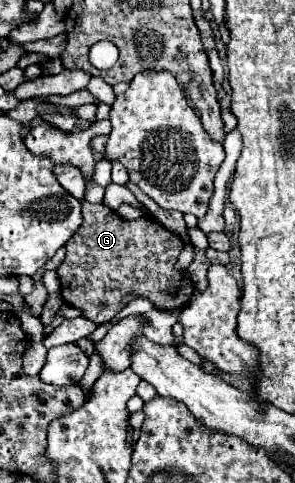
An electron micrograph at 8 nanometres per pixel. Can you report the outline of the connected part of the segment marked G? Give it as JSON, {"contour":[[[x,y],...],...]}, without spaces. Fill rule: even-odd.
{"contour":[[[83,202],[83,224],[65,244],[67,256],[57,268],[63,300],[81,310],[83,318],[103,324],[113,320],[127,306],[125,296],[135,294],[149,300],[157,310],[177,310],[189,304],[195,286],[187,272],[175,270],[185,242],[163,228],[155,218],[123,220],[105,204]],[[153,244],[153,254],[145,246]]]}

